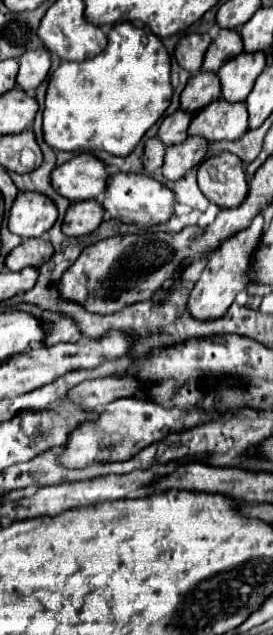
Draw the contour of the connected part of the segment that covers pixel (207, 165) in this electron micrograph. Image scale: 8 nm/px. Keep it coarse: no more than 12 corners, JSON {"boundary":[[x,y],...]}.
{"boundary":[[220,153],[200,163],[198,187],[218,207],[248,193],[242,161]]}

